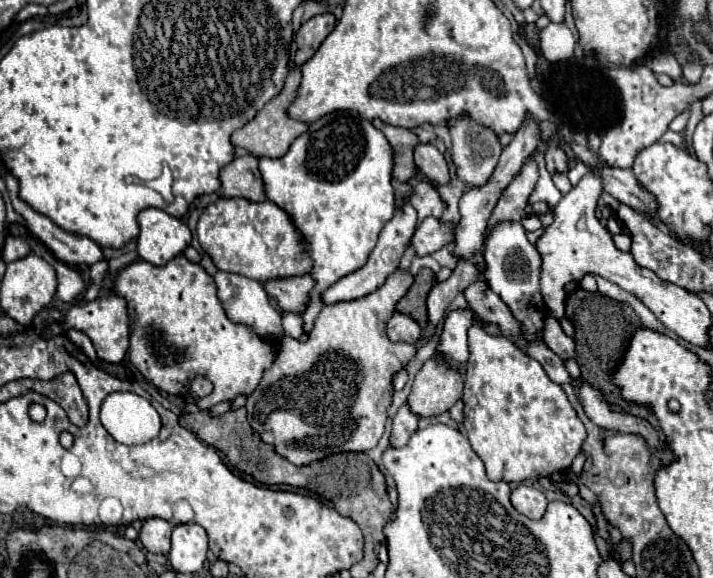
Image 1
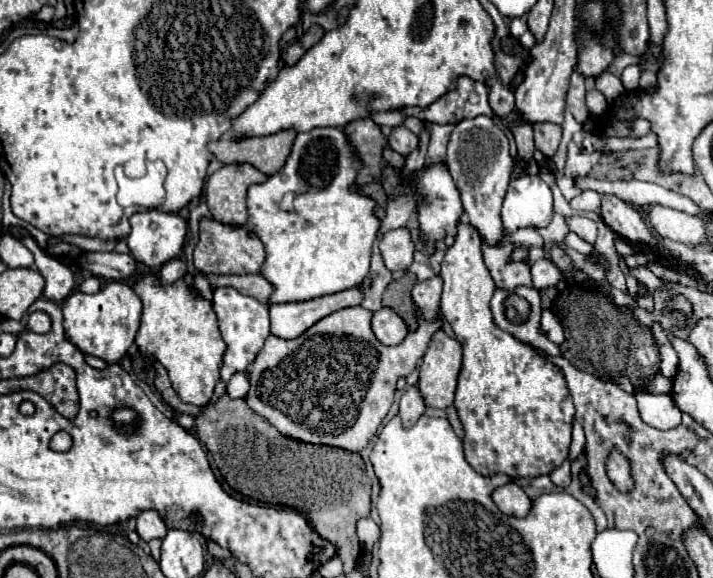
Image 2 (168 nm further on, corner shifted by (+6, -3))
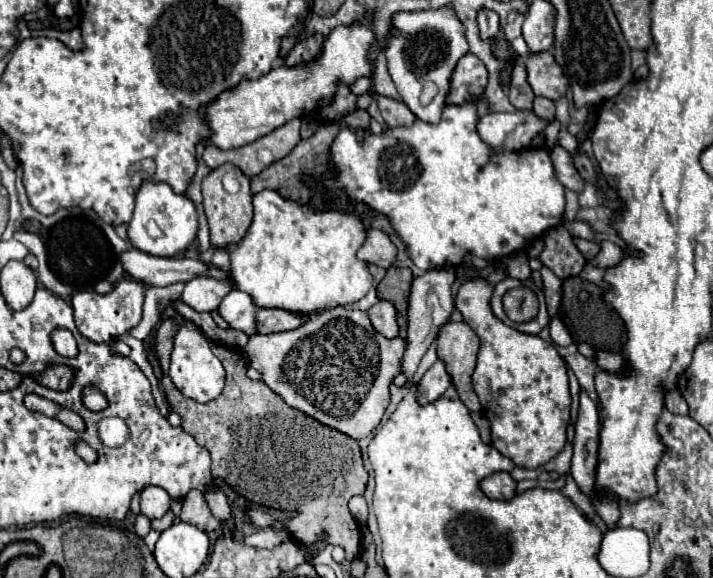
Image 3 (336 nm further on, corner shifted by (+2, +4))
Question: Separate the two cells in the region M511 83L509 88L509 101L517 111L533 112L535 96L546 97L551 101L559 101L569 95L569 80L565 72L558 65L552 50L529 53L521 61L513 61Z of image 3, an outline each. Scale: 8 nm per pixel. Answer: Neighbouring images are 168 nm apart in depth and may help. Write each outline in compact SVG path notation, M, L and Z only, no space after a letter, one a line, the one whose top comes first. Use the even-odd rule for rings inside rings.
M552 50L530 52L521 61L524 62L527 83L537 97L556 102L569 95L569 80Z
M515 60L513 61L511 83L509 88L509 101L511 106L517 111L533 112L535 94L531 90L524 67L524 62Z

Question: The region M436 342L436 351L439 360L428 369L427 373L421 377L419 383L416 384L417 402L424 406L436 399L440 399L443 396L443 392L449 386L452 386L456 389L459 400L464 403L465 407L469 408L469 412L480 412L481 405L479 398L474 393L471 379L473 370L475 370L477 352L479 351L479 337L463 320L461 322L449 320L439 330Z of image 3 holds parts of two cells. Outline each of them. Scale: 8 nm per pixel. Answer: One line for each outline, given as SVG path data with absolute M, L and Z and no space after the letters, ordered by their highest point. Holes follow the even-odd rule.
M449 320L439 330L436 342L437 357L444 363L459 400L469 408L469 412L480 412L481 405L471 379L479 351L479 337L463 320Z
M438 360L416 384L417 402L424 406L440 399L449 386L451 386L451 378L445 370L444 363Z

